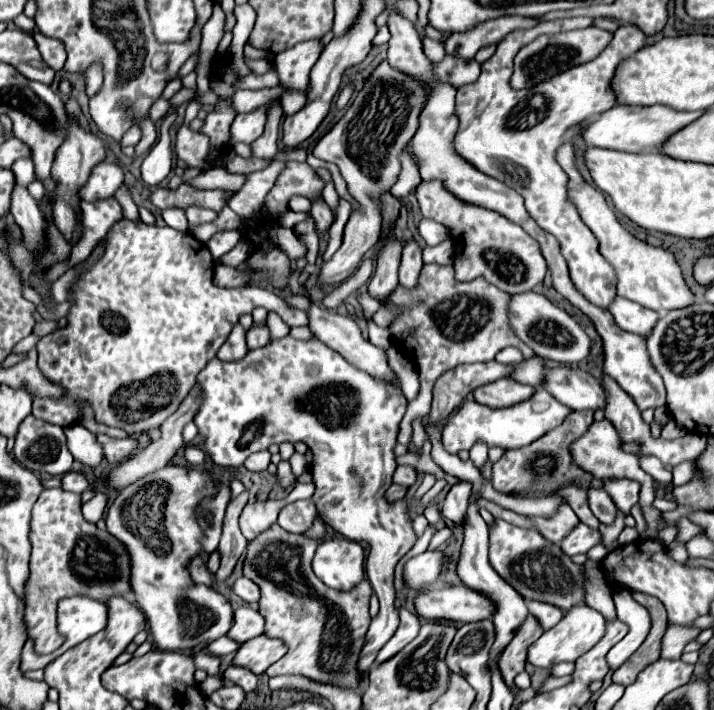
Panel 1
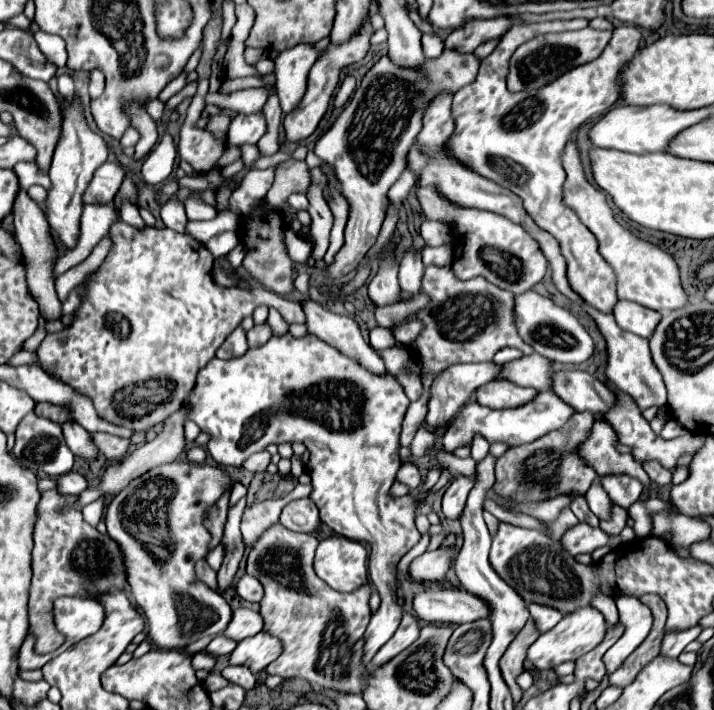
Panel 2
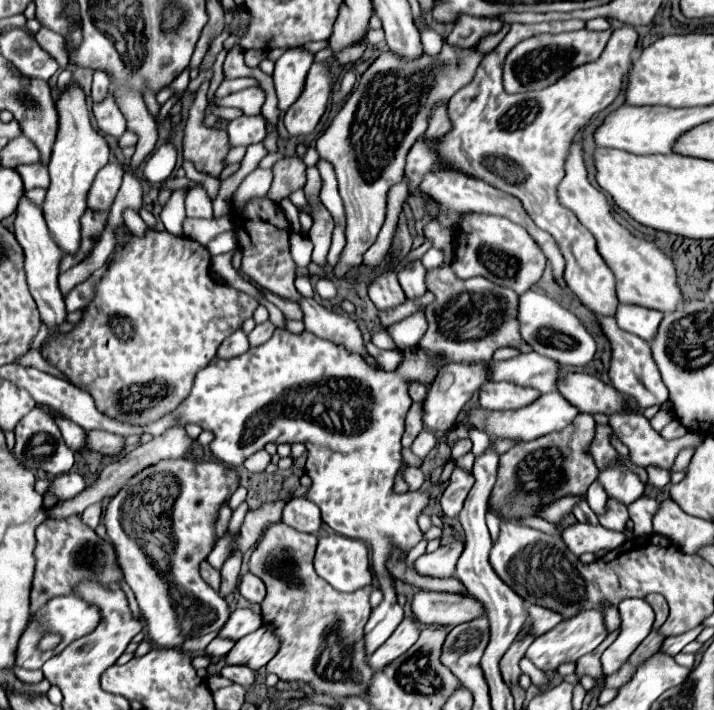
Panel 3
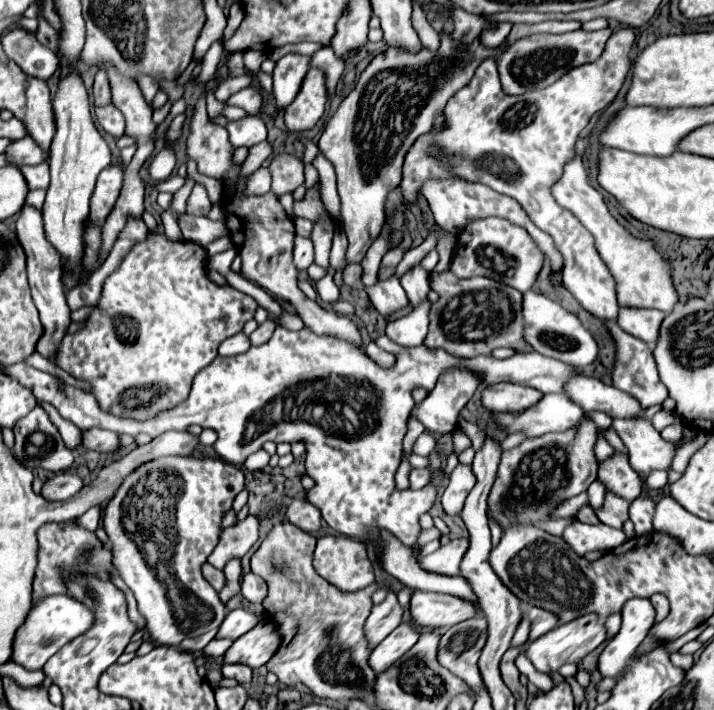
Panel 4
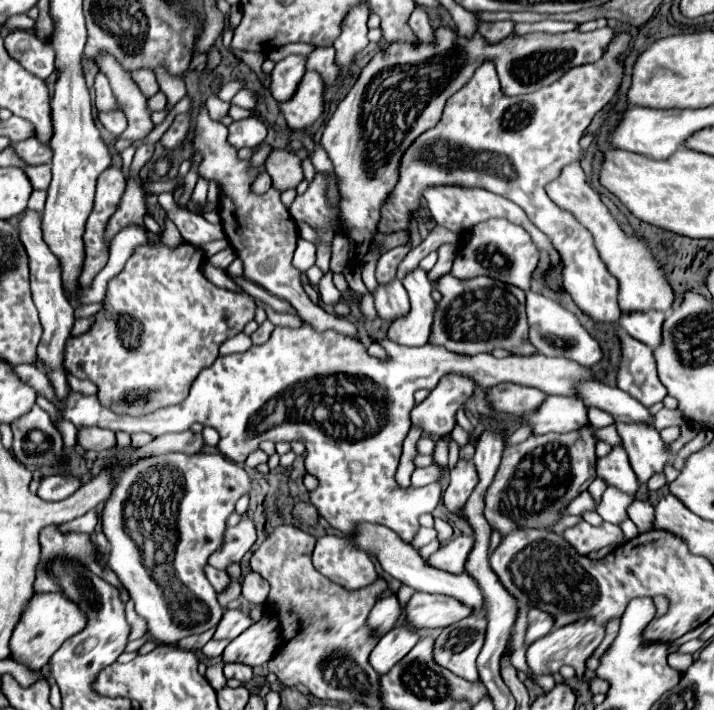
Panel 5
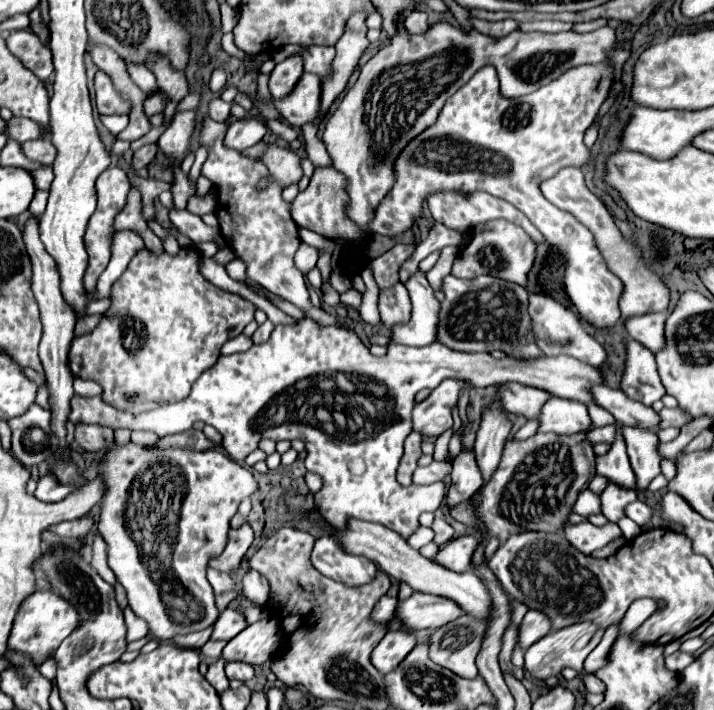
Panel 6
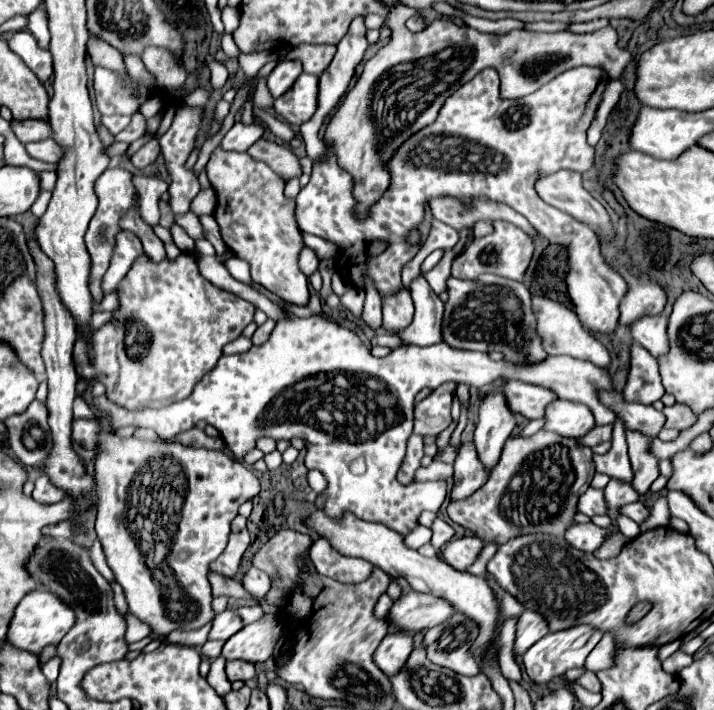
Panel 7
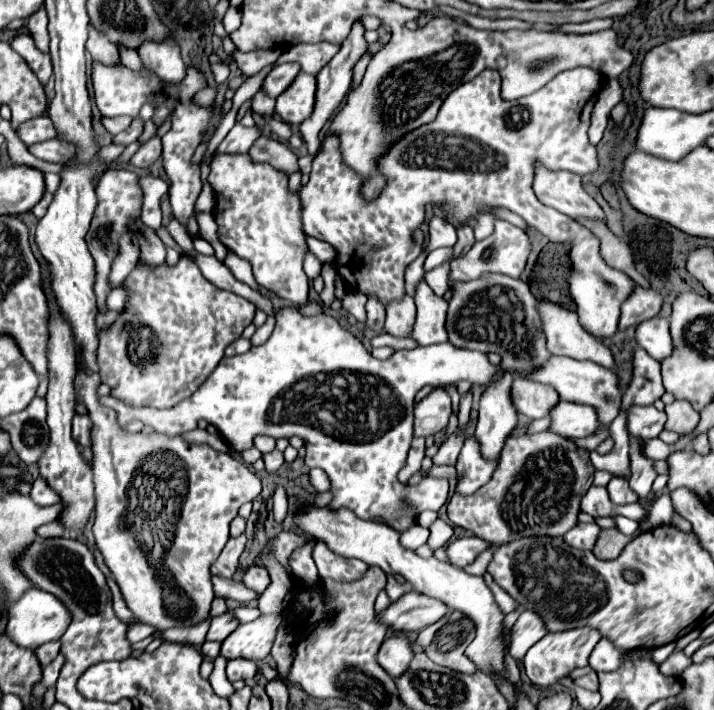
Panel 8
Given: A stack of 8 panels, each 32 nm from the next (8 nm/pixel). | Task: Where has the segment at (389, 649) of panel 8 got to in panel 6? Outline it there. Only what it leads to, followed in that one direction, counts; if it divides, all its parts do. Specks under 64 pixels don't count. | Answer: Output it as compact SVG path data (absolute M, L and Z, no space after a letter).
M406 628L390 630L374 648L372 664L380 668L382 674L388 674L406 658L406 654L414 646L416 646L416 634L412 630L406 630Z

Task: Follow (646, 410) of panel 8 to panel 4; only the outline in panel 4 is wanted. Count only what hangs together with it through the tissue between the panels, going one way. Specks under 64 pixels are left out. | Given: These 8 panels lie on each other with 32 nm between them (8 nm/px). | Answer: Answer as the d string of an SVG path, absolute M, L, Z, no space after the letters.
M586 374L572 376L572 380L568 380L568 388L564 388L564 394L572 402L580 404L586 414L600 410L614 418L644 416L644 408L632 396Z

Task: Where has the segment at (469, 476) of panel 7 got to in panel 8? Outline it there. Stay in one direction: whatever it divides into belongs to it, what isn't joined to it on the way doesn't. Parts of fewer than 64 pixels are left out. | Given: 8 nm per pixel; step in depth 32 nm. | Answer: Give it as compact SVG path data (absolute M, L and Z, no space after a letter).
M468 438L456 460L456 472L458 472L456 492L462 496L476 492L492 478L494 468L496 468L496 462L486 462L482 458L476 438Z

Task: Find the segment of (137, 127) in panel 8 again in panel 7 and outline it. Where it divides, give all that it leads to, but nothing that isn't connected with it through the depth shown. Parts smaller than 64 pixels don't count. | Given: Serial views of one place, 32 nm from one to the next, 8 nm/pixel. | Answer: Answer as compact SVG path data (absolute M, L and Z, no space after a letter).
M136 112L136 116L132 116L128 128L122 130L116 136L116 140L120 140L120 142L132 142L132 140L136 140L136 138L140 138L144 134L146 134L146 118L140 112Z

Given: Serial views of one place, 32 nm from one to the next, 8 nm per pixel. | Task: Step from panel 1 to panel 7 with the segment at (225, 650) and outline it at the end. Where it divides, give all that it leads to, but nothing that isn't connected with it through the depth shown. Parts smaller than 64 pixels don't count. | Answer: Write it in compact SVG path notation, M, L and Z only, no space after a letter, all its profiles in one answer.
M208 640L208 642L200 648L200 652L202 652L202 656L204 656L204 658L214 660L214 658L218 658L218 656L220 656L222 646L224 646L224 642L212 642L212 640Z

